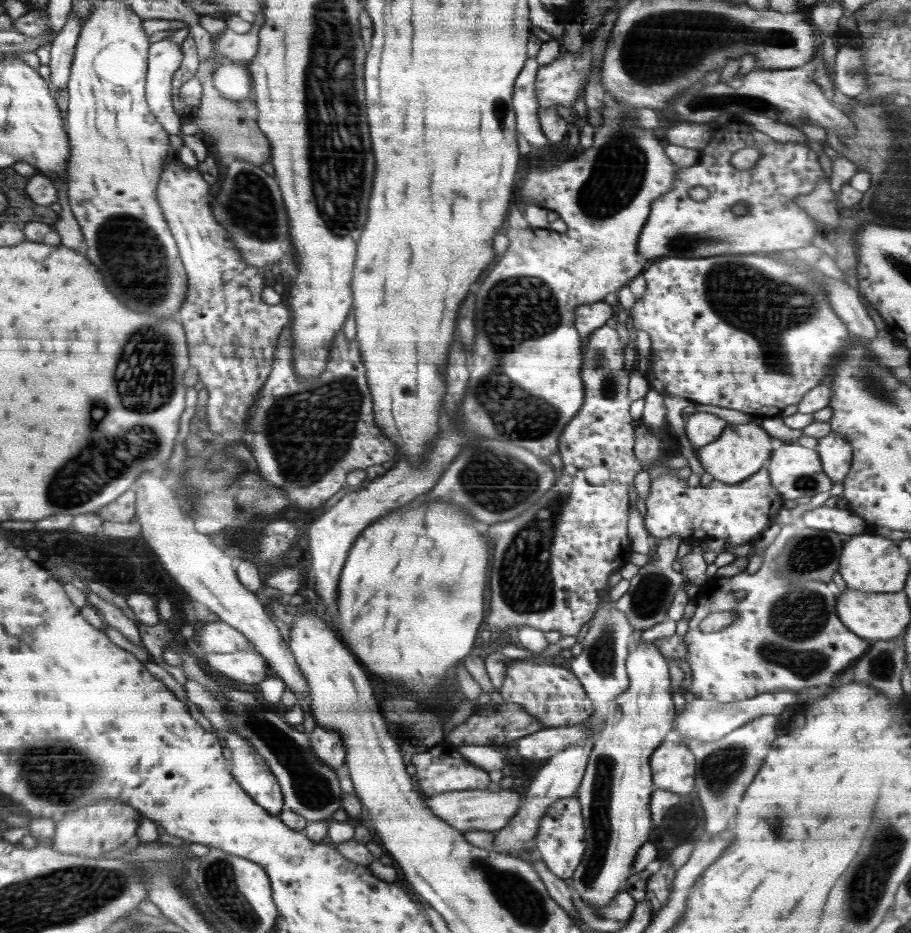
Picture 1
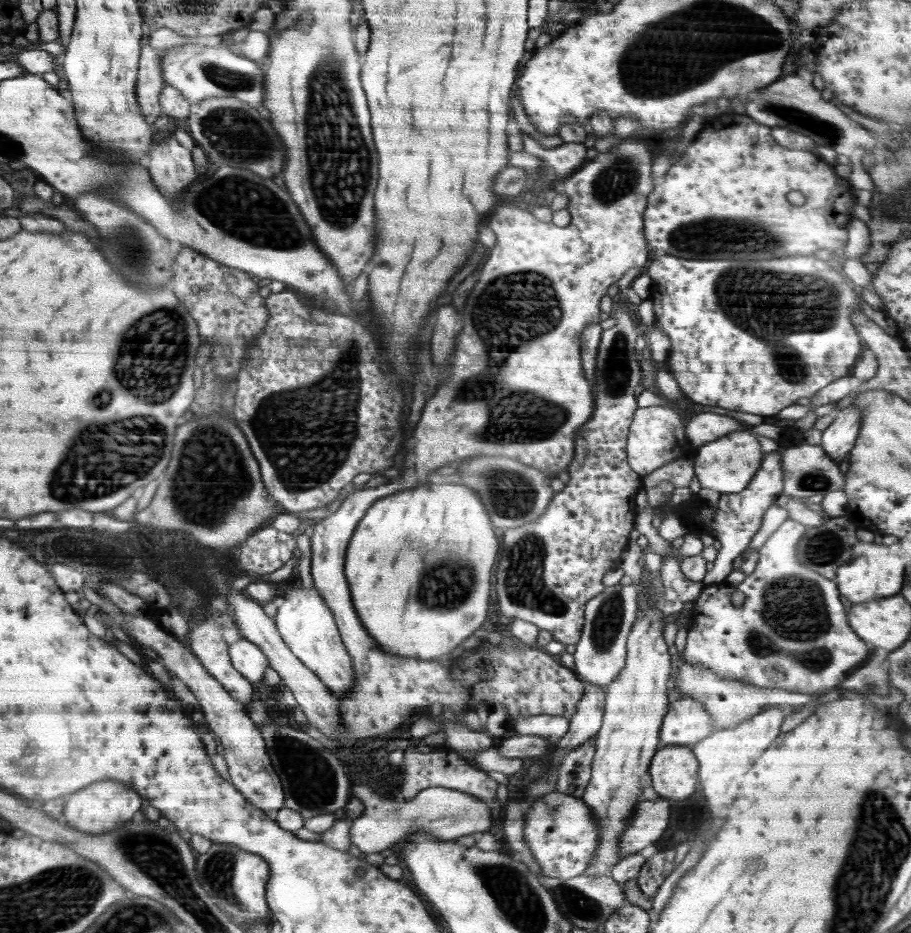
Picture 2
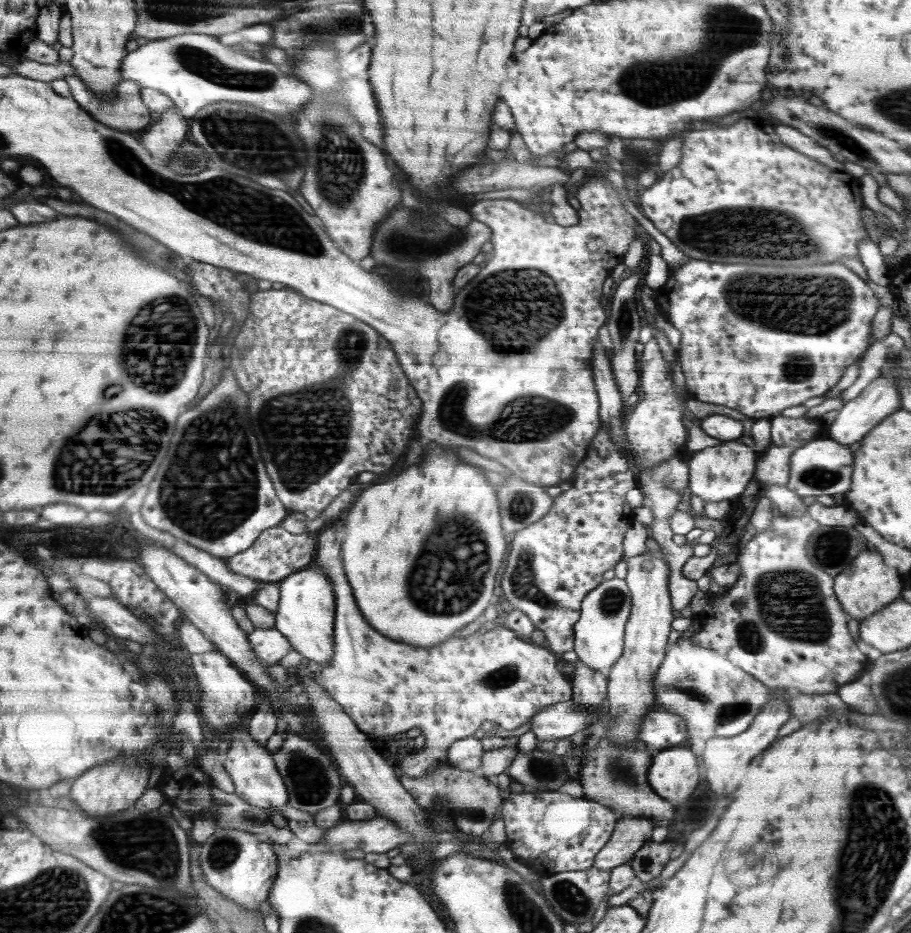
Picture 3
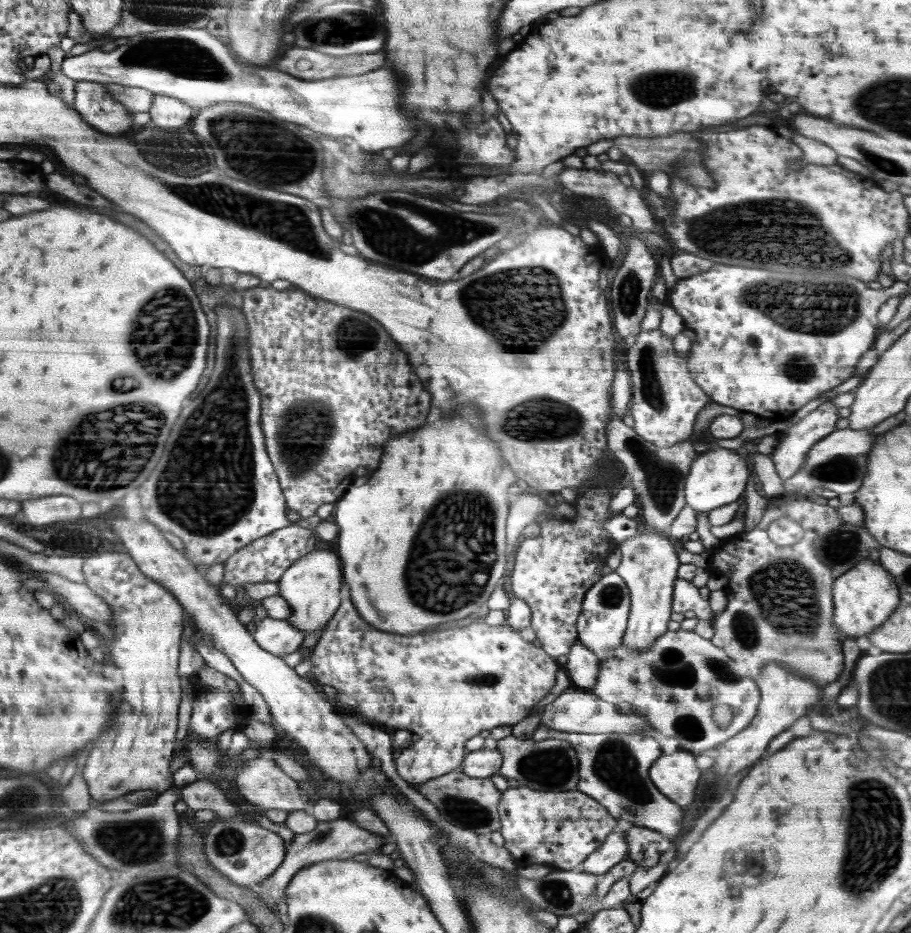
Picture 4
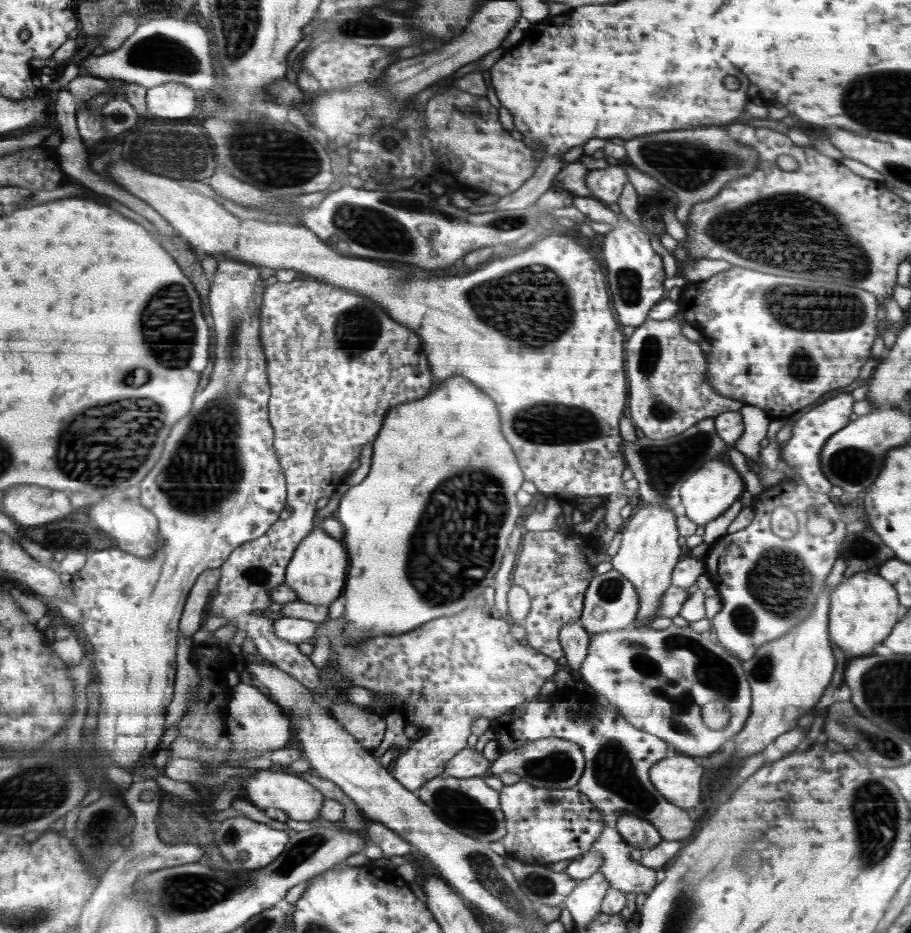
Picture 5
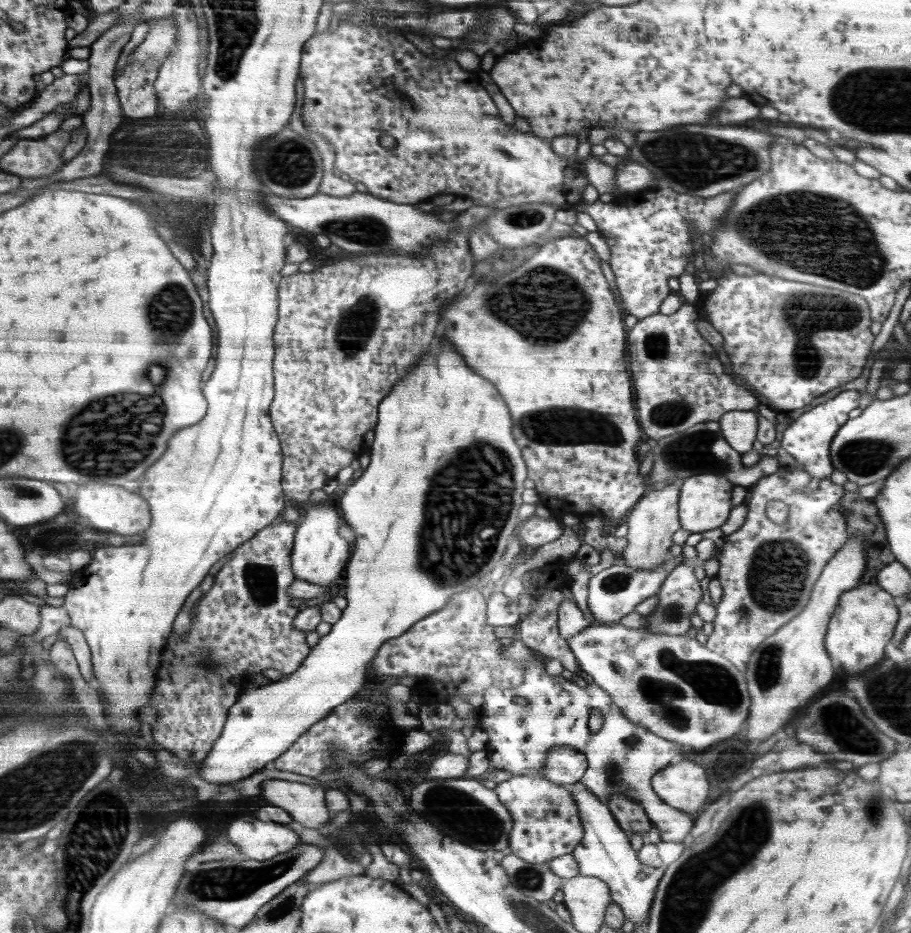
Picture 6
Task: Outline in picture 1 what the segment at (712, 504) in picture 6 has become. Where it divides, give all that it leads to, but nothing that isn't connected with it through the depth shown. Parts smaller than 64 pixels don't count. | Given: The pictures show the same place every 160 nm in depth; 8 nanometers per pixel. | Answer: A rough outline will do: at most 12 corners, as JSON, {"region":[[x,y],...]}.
{"region":[[752,422],[728,426],[696,450],[705,472],[731,485],[770,458],[770,436]]}

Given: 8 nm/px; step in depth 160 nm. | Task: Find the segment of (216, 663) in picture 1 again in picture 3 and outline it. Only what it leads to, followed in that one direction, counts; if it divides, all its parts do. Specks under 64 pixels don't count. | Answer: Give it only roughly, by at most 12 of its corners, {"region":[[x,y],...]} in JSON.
{"region":[[275,626],[255,628],[250,643],[264,666],[292,649]]}

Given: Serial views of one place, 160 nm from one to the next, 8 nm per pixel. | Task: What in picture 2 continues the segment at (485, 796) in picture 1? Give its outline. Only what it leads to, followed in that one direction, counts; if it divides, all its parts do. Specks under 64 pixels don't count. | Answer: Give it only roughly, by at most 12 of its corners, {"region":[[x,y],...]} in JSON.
{"region":[[352,786],[351,844],[377,854],[416,833],[493,831],[489,803],[433,787],[412,800]]}

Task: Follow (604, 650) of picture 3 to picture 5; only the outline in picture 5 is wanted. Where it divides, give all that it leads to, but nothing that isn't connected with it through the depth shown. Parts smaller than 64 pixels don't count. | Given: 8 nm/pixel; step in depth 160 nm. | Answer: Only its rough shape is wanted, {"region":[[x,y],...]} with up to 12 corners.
{"region":[[620,571],[596,575],[580,624],[588,634],[629,627],[639,590]]}

